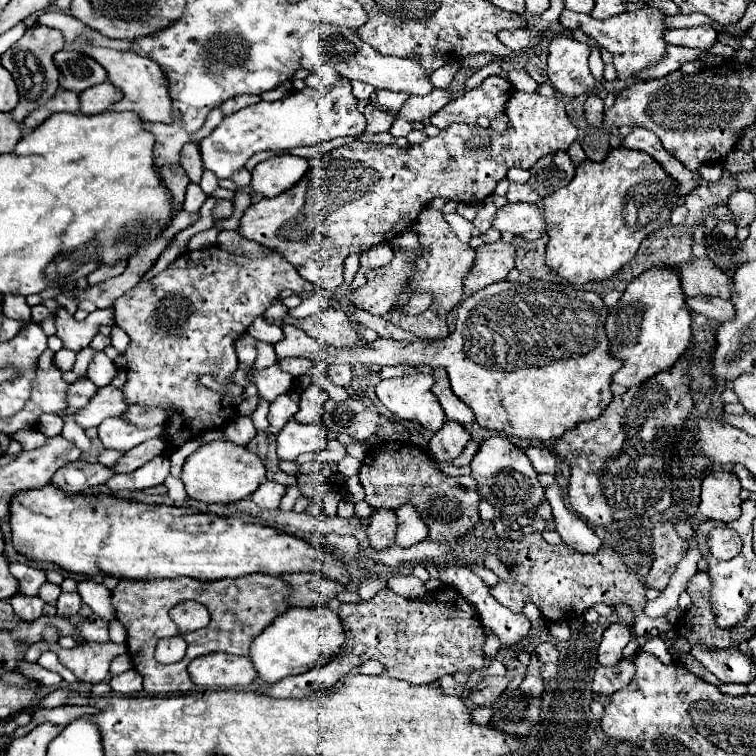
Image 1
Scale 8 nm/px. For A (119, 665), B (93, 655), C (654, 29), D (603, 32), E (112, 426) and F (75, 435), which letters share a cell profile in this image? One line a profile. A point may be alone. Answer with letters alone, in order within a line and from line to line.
A
B
C D
E
F

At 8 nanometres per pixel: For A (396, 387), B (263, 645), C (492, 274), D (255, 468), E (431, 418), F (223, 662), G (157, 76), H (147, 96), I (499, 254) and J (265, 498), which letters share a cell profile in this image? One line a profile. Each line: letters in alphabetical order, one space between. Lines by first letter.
A E
B
C I
D
F
G H
J

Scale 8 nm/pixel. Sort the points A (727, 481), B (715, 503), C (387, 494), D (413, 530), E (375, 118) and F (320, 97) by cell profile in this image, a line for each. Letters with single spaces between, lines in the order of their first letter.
A B
C
D
E
F

